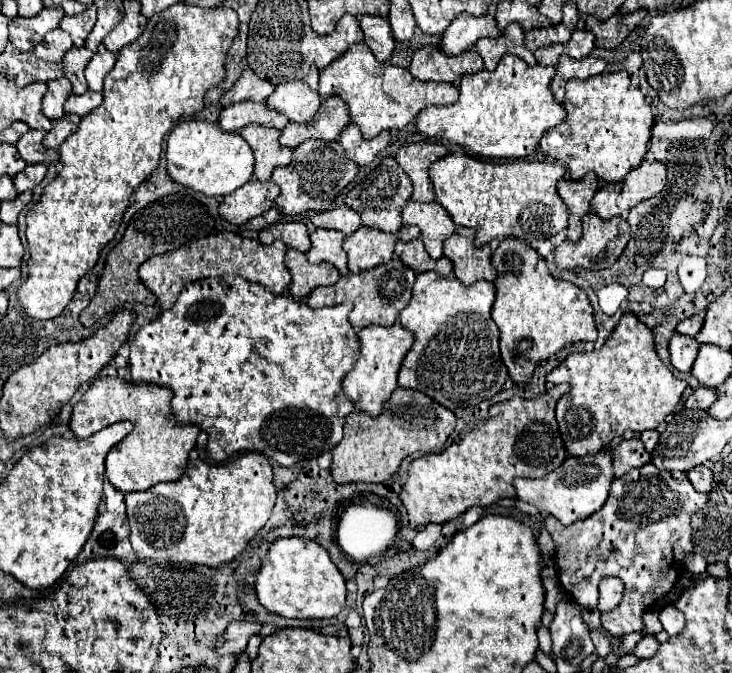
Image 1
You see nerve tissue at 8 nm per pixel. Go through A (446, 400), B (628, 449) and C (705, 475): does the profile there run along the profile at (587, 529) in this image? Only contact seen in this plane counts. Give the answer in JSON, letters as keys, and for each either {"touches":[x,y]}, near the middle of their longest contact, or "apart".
{"A":"apart","B":{"touches":[632,468]},"C":{"touches":[693,486]}}

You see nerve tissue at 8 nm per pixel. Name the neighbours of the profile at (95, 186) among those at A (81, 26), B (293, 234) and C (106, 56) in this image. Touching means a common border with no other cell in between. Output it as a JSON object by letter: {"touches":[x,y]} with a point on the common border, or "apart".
{"A":"apart","B":"apart","C":{"touches":[108,72]}}

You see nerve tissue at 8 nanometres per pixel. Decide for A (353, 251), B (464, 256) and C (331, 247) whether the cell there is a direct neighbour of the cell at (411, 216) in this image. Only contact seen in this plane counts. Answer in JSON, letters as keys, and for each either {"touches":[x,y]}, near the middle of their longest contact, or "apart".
{"A":{"touches":[416,226]},"B":{"touches":[446,239]},"C":"apart"}

